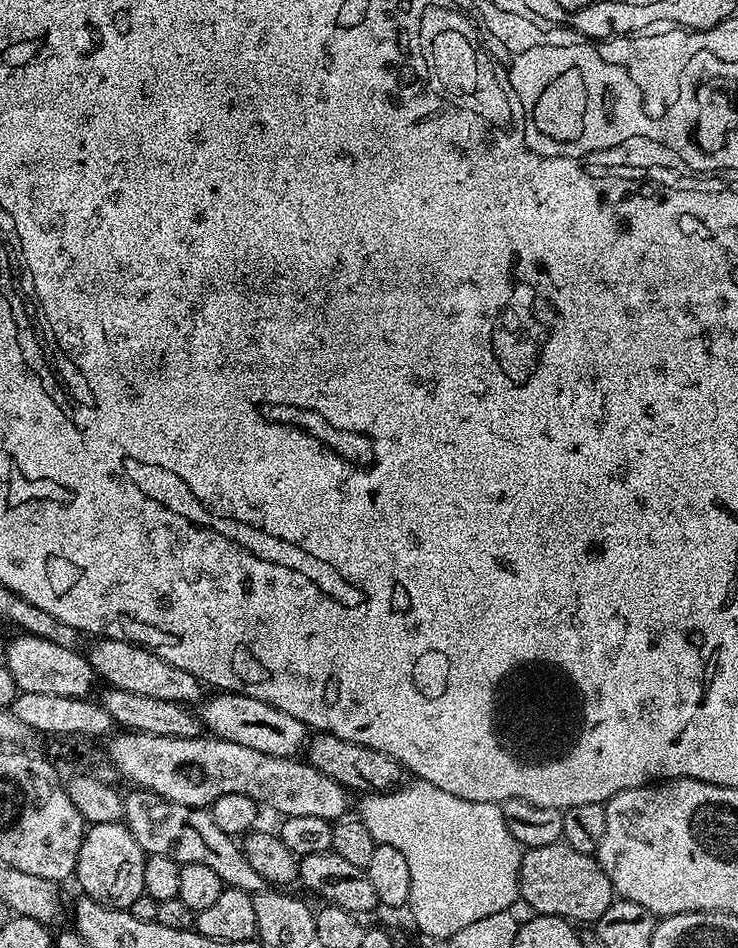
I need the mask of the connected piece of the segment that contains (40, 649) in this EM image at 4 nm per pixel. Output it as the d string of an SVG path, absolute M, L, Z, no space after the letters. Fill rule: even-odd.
M16 634L2 656L2 662L14 674L19 691L26 694L58 694L62 698L88 698L93 695L92 687L98 684L95 670L90 666L87 655L80 650L66 650L58 642L46 638Z

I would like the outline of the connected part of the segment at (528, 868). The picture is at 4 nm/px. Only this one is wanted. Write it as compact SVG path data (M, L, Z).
M561 842L525 851L520 863L519 899L525 900L533 908L531 911L541 916L561 916L569 922L581 920L581 925L592 926L606 914L614 893L610 878L606 878L595 855L587 856Z

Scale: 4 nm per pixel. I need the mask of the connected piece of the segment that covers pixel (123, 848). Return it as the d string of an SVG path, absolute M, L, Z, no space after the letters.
M122 822L91 825L85 831L82 846L78 850L74 880L80 883L79 891L97 904L126 910L134 902L134 898L144 895L142 870L145 855L142 846L134 842L134 834L130 834L130 830Z

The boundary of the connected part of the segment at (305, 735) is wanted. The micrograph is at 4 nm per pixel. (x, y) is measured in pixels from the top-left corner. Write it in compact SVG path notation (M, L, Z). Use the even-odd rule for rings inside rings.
M217 691L206 700L198 708L200 722L218 740L238 742L238 746L250 746L250 750L262 750L262 754L271 756L295 757L299 753L296 751L299 748L301 751L309 739L309 729L301 720L294 718L294 714L286 714L286 710L278 710L258 698Z

